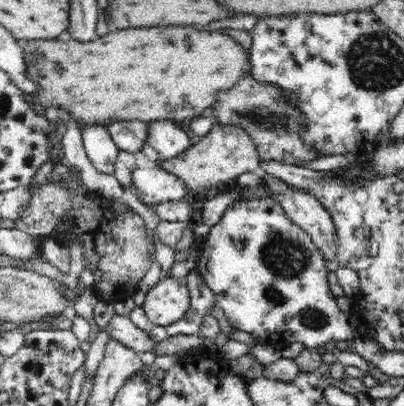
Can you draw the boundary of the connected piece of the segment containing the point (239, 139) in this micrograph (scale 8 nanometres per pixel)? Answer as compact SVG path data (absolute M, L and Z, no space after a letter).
M213 120L207 135L178 156L159 162L158 166L182 179L187 192L193 195L192 193L205 192L205 189L217 189L217 185L223 183L233 184L233 179L237 179L241 173L259 172L260 160L255 142L244 129L238 125L223 125Z

